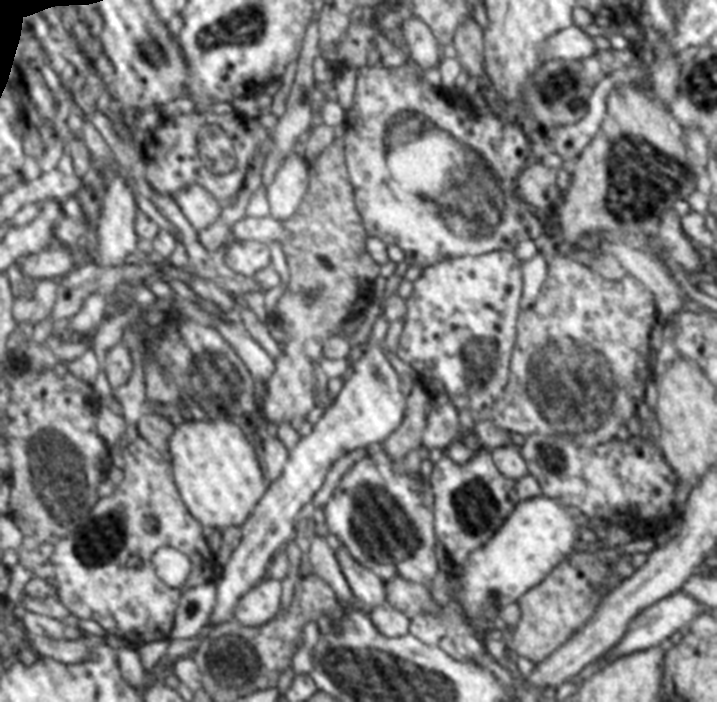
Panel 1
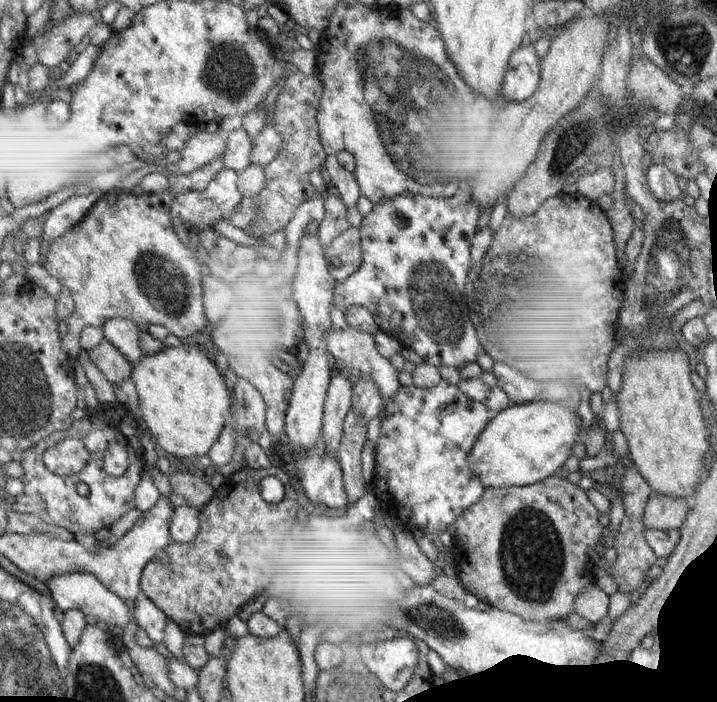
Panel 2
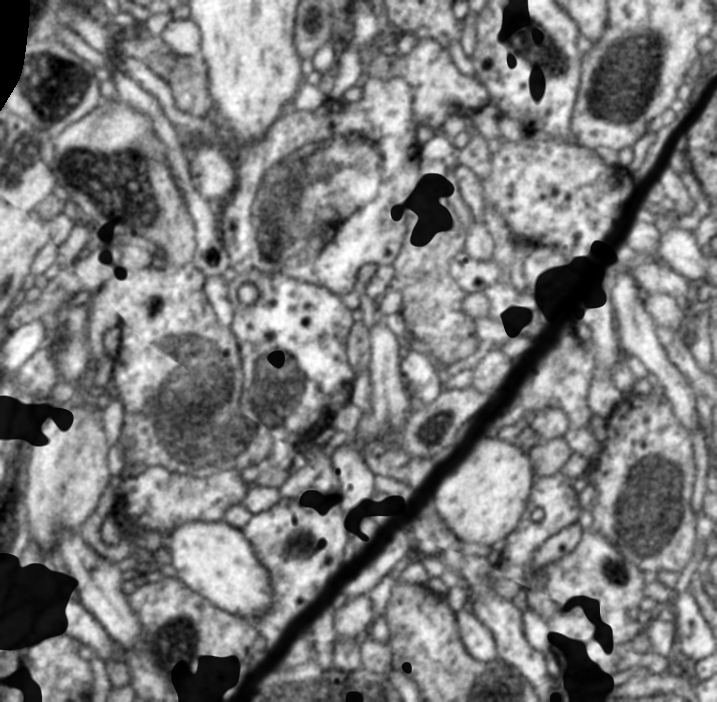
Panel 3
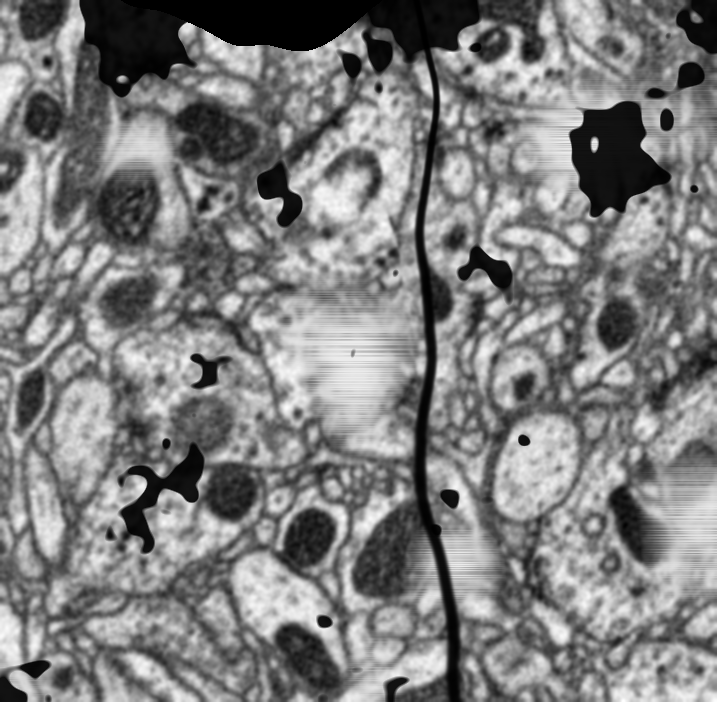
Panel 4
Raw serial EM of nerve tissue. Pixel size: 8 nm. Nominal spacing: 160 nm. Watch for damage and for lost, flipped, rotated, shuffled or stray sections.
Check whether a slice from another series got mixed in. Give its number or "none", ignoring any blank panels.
none

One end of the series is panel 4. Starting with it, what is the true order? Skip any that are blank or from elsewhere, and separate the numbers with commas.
4, 1, 3, 2

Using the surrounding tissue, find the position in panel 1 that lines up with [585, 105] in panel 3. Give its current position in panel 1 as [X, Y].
[188, 65]

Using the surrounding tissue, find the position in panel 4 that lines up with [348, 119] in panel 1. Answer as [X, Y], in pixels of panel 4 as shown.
[410, 123]

